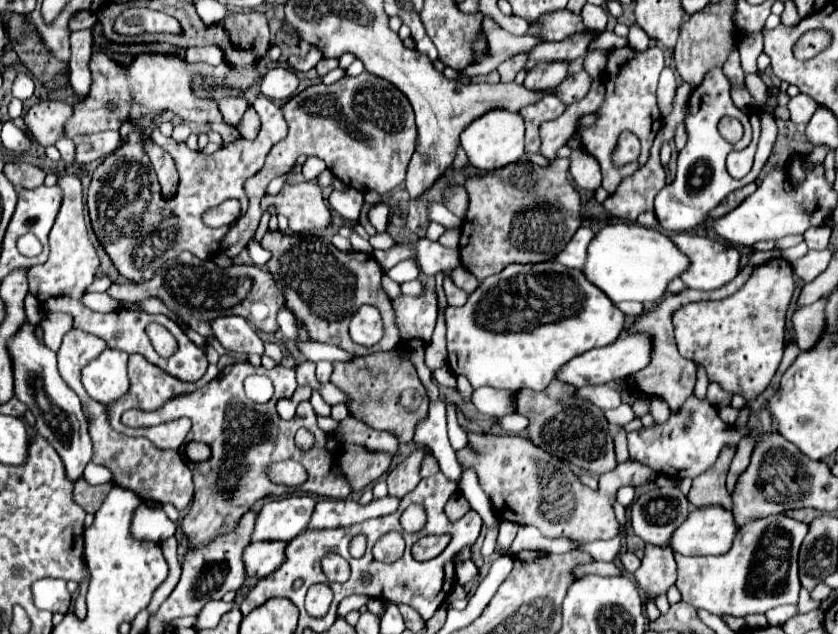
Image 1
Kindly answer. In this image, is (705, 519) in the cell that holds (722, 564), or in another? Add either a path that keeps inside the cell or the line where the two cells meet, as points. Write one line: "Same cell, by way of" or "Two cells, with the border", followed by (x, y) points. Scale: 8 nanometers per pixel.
Two cells, with the border (673, 552), (682, 553), (686, 556), (724, 555), (733, 546), (741, 527)

